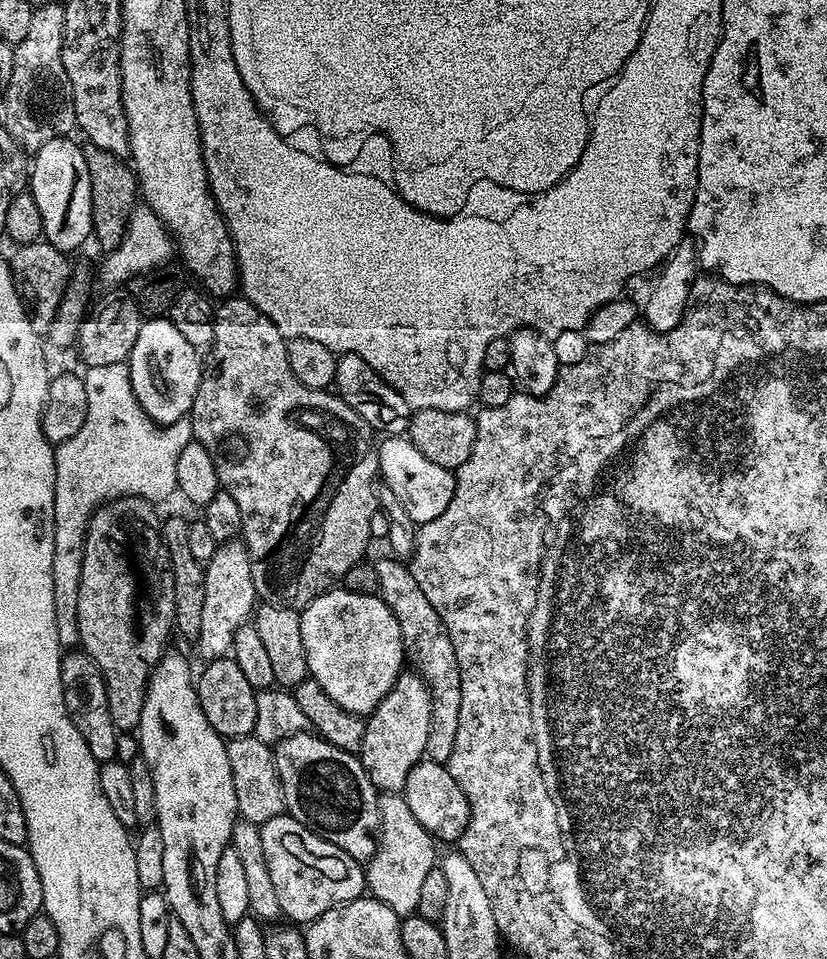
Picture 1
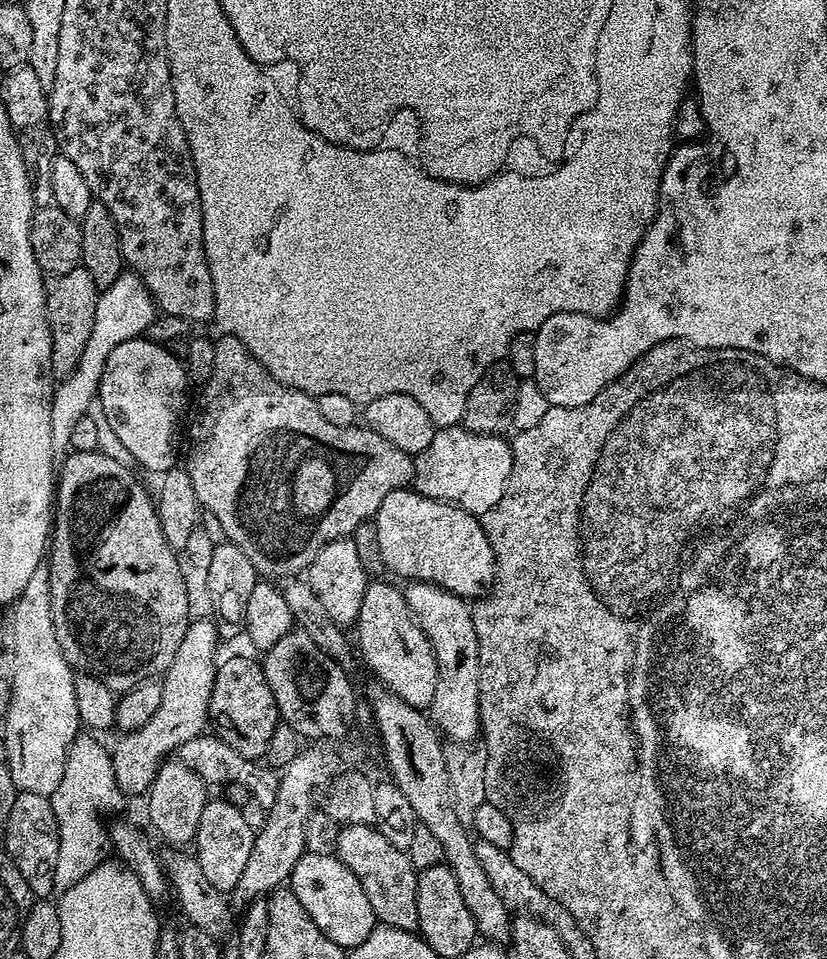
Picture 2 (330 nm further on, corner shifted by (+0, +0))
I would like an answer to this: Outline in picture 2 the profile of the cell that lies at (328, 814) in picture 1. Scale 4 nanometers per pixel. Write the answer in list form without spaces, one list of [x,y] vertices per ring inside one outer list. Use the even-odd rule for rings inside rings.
[[[345,824],[336,839],[335,855],[352,871],[354,878],[358,878],[381,925],[407,932],[419,929],[418,873],[405,849],[386,842],[386,838],[371,824]]]

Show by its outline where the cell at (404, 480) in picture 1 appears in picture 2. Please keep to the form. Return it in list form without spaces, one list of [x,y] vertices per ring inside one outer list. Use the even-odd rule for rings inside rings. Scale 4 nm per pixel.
[[[437,428],[430,446],[415,453],[411,487],[426,498],[458,506],[479,518],[501,498],[512,469],[512,445],[504,436],[483,436],[469,428]]]

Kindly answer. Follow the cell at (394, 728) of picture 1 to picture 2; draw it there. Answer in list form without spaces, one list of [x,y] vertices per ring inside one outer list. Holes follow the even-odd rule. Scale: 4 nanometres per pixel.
[[[384,578],[369,583],[354,631],[359,655],[362,660],[364,655],[371,675],[383,682],[391,692],[398,694],[398,698],[410,702],[410,706],[427,709],[434,698],[434,686],[438,686],[438,662],[434,658],[432,643],[420,629],[420,623],[412,617],[410,606],[406,606],[403,591],[387,584]]]

